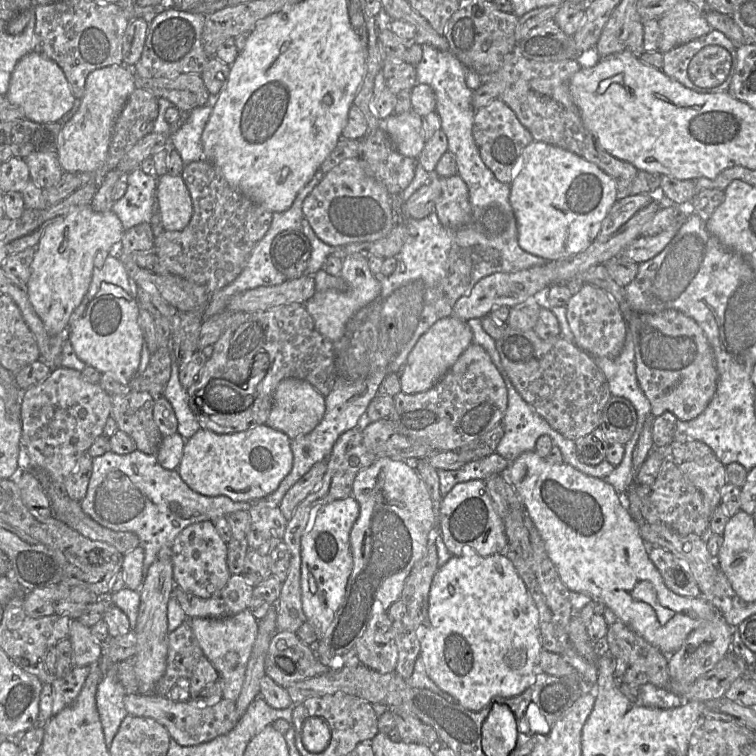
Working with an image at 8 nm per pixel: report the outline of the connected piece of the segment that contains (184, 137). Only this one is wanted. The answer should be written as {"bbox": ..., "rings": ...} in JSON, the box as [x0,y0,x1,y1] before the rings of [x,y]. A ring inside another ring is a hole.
{"bbox":[170,103,212,166],"rings":[[[208,103],[202,107],[195,108],[190,112],[182,113],[182,116],[176,123],[170,124],[171,148],[179,153],[184,166],[204,158],[201,137],[212,110],[212,103]]]}

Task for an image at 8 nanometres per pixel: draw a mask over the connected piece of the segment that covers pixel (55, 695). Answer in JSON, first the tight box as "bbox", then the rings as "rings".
{"bbox":[52,667,90,715],"rings":[[[73,667],[62,678],[52,678],[52,715],[69,706],[80,693],[90,672],[90,667]]]}

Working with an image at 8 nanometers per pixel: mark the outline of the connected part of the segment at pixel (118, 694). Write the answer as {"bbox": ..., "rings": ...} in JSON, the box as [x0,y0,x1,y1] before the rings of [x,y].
{"bbox":[96,665,128,749],"rings":[[[116,665],[110,666],[99,682],[96,692],[96,706],[108,749],[121,722],[128,715],[123,703],[126,694],[126,690],[117,678]]]}

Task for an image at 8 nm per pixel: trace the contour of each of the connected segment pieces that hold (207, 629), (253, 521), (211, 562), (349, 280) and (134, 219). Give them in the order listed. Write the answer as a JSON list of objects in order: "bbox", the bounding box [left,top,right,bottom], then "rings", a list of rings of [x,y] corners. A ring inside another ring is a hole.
[{"bbox":[188,608,258,701],"rings":[[[247,608],[226,618],[188,618],[193,633],[208,660],[218,671],[223,698],[237,701],[245,680],[247,664],[258,634],[258,620]]]},{"bbox":[246,503,288,555],"rings":[[[254,503],[249,515],[250,529],[246,536],[249,549],[269,555],[272,548],[282,542],[288,520],[279,507],[269,507],[267,504]]]},{"bbox":[172,521,231,599],"rings":[[[201,521],[184,528],[172,546],[174,585],[203,599],[214,596],[226,586],[231,576],[227,552],[227,543],[220,537],[212,521]]]},{"bbox":[305,256,381,342],"rings":[[[362,256],[343,257],[340,276],[348,288],[344,292],[327,289],[316,292],[306,303],[305,308],[312,317],[316,330],[331,342],[339,341],[345,334],[348,321],[364,306],[371,303],[381,291],[381,284],[371,273],[367,259]]]},{"bbox":[112,167,157,231],"rings":[[[137,167],[126,175],[126,183],[127,190],[114,202],[112,212],[120,219],[125,231],[142,223],[150,223],[153,227],[157,214],[157,177]]]}]

